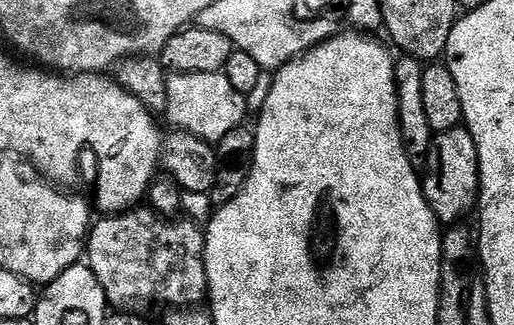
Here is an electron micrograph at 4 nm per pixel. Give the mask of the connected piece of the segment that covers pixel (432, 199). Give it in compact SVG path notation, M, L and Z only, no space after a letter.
M465 125L452 128L448 132L434 135L434 144L425 159L426 174L421 175L422 191L437 216L439 223L458 224L466 213L473 211L478 204L480 172L478 171L478 153L476 140L472 140Z

